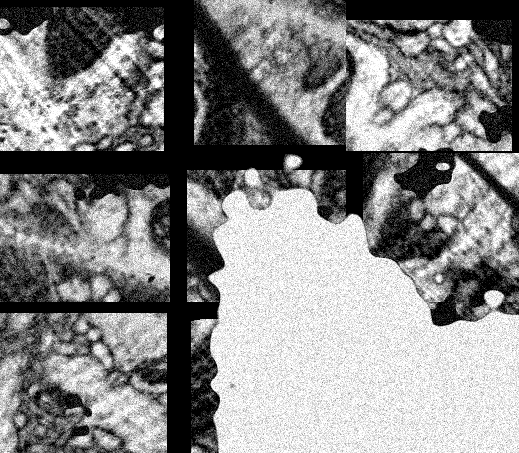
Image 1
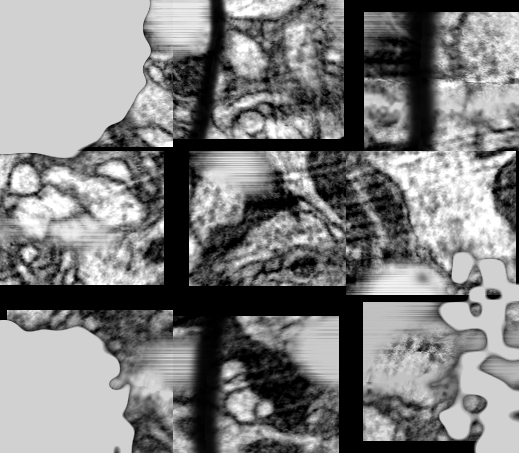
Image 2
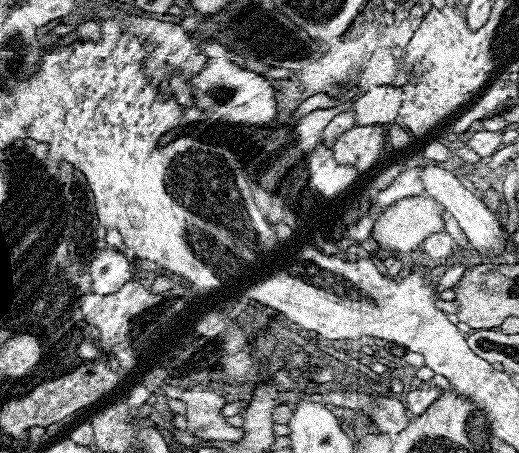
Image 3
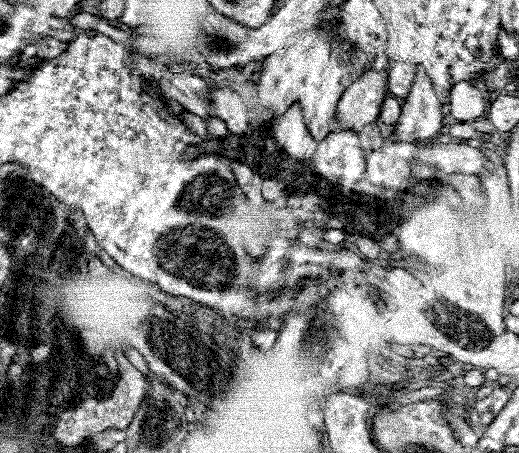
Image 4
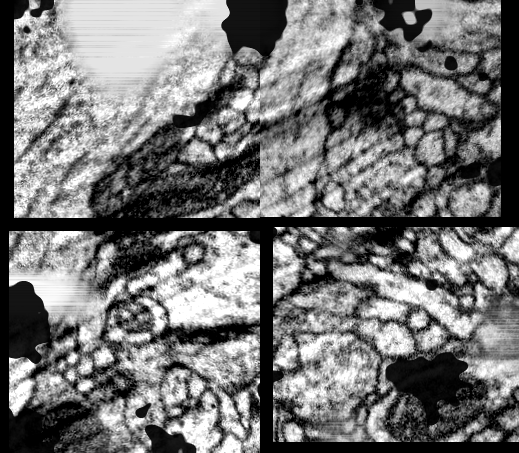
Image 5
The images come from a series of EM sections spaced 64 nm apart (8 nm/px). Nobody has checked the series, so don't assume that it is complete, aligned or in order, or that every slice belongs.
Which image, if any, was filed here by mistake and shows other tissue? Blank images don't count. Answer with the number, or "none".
5

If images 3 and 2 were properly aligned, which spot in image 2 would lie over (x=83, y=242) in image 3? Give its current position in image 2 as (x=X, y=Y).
(x=400, y=257)

